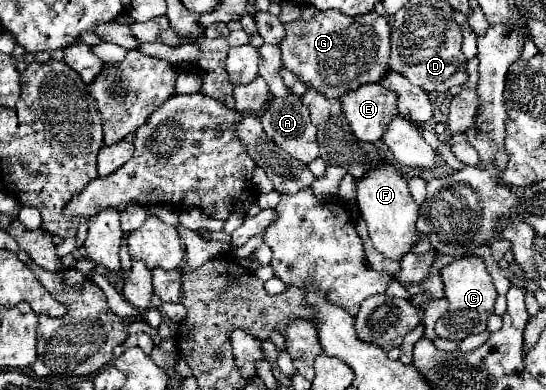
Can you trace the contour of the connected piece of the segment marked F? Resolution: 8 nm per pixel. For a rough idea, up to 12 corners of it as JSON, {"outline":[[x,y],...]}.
{"outline":[[392,164],[356,180],[374,248],[404,258],[418,242],[418,204]]}

